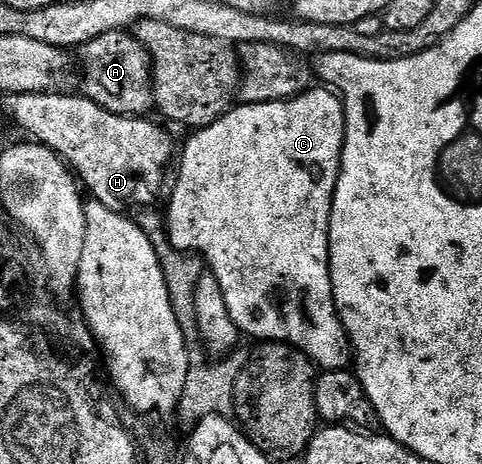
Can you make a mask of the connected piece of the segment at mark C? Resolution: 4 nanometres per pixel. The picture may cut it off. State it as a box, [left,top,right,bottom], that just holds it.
[164,87,352,371]

